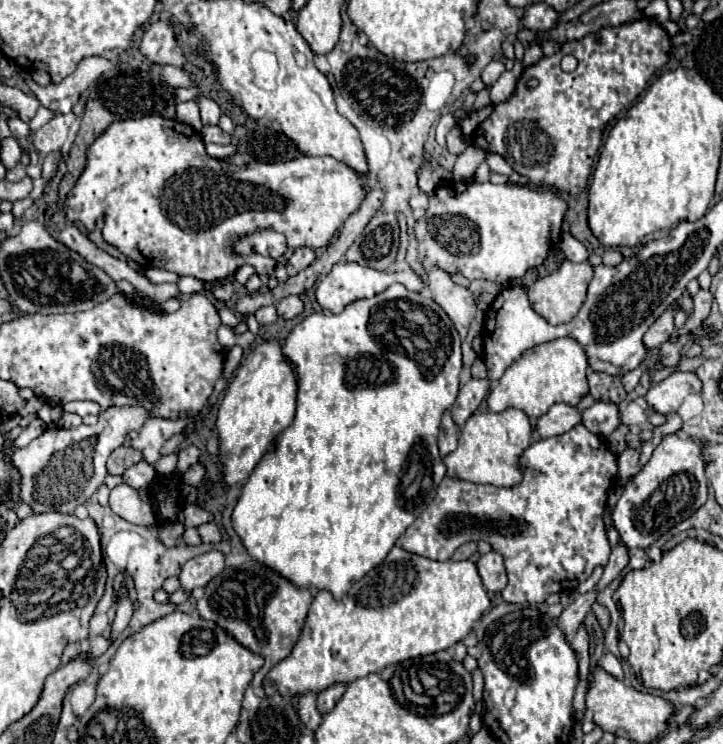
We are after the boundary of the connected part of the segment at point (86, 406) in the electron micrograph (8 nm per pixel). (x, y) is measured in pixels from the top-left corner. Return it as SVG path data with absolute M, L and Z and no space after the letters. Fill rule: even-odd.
M83 400L83 402L67 402L67 404L63 406L63 410L75 412L75 414L79 414L81 418L85 418L87 414L99 414L99 412L101 412L101 406L99 406L97 402Z

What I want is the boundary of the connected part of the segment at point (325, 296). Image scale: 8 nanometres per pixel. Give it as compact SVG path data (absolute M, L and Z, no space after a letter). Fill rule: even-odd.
M337 262L331 268L331 272L317 282L315 296L317 296L317 302L321 304L321 308L327 308L333 314L339 314L347 304L351 304L355 300L361 300L361 298L371 298L375 294L381 294L385 288L389 288L395 282L403 284L407 290L413 290L413 292L419 292L423 288L423 280L413 270L393 274L393 272L379 272L379 270L373 270L373 268L367 268L367 266L359 266L359 264Z

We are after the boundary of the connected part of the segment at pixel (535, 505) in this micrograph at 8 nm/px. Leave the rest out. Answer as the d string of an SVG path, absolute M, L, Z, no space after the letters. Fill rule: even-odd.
M577 424L561 436L533 442L519 458L519 468L523 480L511 488L473 484L445 476L433 502L397 540L397 546L431 560L449 560L453 552L469 540L489 542L505 562L507 586L501 590L501 596L509 604L541 604L551 592L577 588L577 584L591 576L595 566L605 566L609 560L609 540L601 514L611 482L617 478L617 456L611 454L605 440L591 434L583 424Z

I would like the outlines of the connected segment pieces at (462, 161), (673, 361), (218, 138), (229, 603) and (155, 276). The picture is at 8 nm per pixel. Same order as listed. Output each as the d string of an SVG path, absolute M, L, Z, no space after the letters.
M467 146L467 150L457 156L457 162L455 162L453 170L451 170L453 178L455 180L465 180L465 182L473 180L473 174L475 174L477 166L485 160L485 156L487 156L485 150L475 148L475 146Z
M691 334L683 335L683 338L679 338L675 344L669 344L665 342L661 348L659 348L659 362L665 366L665 368L671 368L671 366L677 366L679 364L679 354L684 351L684 347L691 341Z
M203 126L199 130L199 134L205 142L215 142L215 144L229 144L231 142L231 136L227 132L223 132L219 126Z
M247 560L245 564L237 568L225 568L219 576L215 576L205 586L203 596L197 600L197 610L201 618L213 620L247 650L263 656L265 664L253 678L253 686L261 688L269 668L291 654L293 644L297 642L305 624L311 600L311 590L295 588L271 568L255 560Z
M149 268L147 272L149 280L155 282L155 284L163 284L163 282L179 282L179 276L175 272L169 272L169 270L163 270L163 268Z

